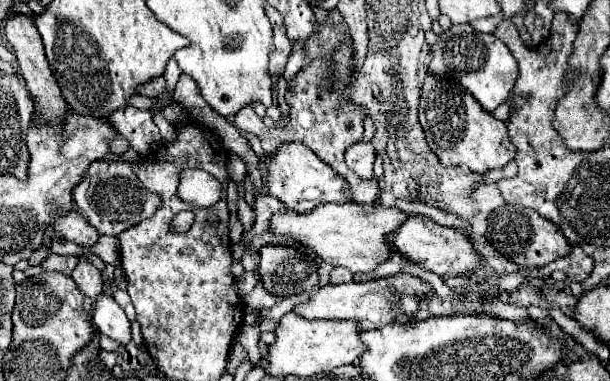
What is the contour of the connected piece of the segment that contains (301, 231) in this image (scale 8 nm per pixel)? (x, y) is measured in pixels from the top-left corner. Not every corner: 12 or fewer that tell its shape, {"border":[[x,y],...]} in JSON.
{"border":[[323,203],[269,231],[333,267],[369,273],[391,255],[397,207]]}

